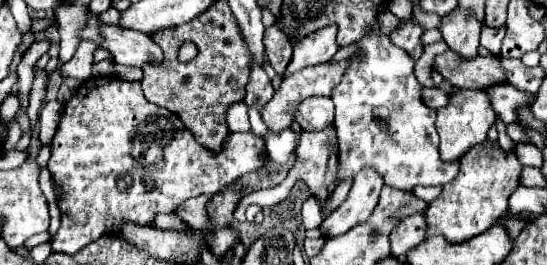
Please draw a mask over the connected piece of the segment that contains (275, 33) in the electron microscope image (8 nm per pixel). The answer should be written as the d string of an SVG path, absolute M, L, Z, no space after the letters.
M277 25L265 29L265 49L273 69L283 75L293 55L293 43L289 43L289 37Z

